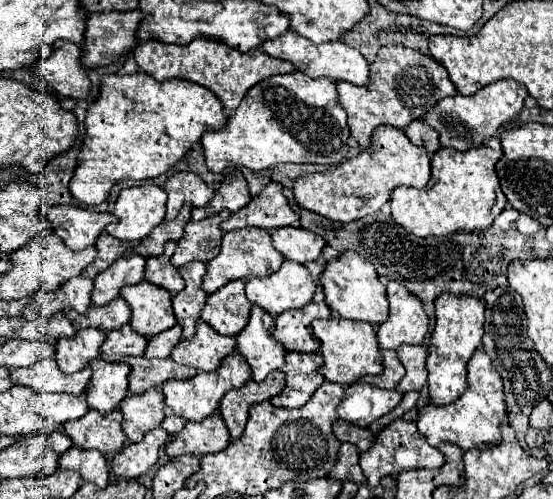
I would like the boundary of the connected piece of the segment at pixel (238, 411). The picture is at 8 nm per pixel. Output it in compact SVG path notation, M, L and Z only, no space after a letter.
M273 371L263 383L247 381L243 387L229 391L219 403L219 413L229 429L231 439L237 439L245 429L249 407L275 397L283 387L285 375L281 375L281 371Z

